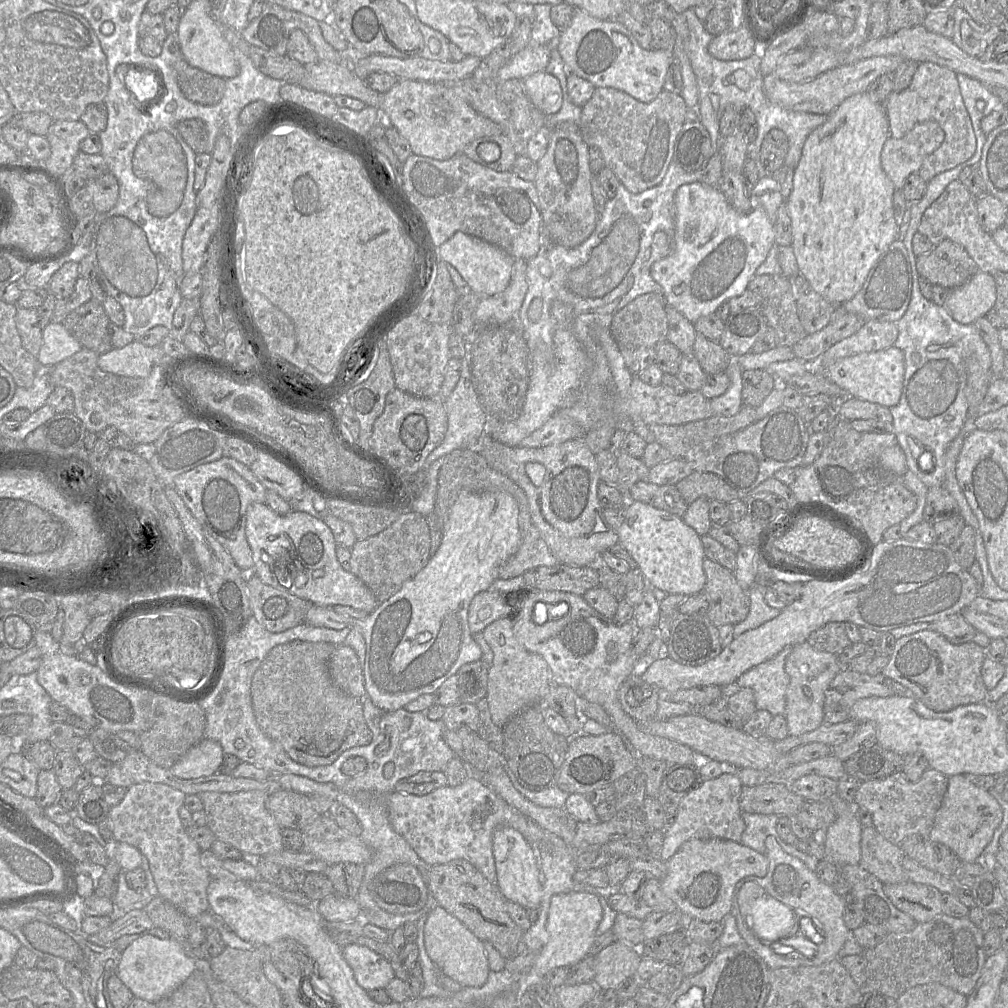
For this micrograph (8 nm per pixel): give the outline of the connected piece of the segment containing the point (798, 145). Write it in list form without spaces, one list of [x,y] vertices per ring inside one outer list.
[[[757,73],[757,78],[753,78],[753,84],[751,83],[751,78],[750,78],[749,88],[746,90],[743,90],[740,87],[737,87],[735,84],[729,85],[728,83],[726,83],[726,79],[725,79],[725,84],[724,84],[724,80],[722,80],[721,87],[720,87],[720,83],[719,83],[719,89],[717,90],[718,92],[720,92],[720,95],[721,95],[721,97],[718,96],[719,121],[720,121],[720,118],[721,118],[721,116],[722,116],[722,114],[727,106],[749,108],[753,111],[753,113],[755,115],[755,118],[757,121],[757,138],[754,139],[753,141],[750,141],[750,143],[748,144],[748,157],[756,162],[757,167],[758,167],[758,171],[760,173],[760,177],[774,174],[774,173],[768,172],[761,165],[760,158],[759,158],[760,148],[761,148],[761,143],[763,141],[763,138],[771,129],[777,128],[777,129],[780,129],[780,130],[785,132],[785,134],[788,138],[788,152],[787,152],[787,156],[785,158],[784,165],[791,168],[791,169],[794,169],[798,165],[799,160],[801,158],[802,148],[803,148],[803,145],[805,143],[805,140],[811,134],[811,132],[813,132],[816,128],[821,126],[826,120],[826,116],[823,114],[792,111],[792,110],[785,109],[777,104],[772,103],[766,97],[766,95],[764,93],[763,80],[764,80],[764,76],[762,76],[760,73]]]

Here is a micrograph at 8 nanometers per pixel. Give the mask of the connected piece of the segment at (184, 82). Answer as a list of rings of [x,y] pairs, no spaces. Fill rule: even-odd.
[[[185,59],[178,60],[172,69],[185,99],[204,106],[216,105],[222,99],[226,79],[193,67]]]

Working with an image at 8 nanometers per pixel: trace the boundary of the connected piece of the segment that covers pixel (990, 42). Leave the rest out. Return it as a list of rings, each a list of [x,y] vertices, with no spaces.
[[[962,21],[960,25],[962,49],[970,56],[982,61],[993,59],[994,49],[1002,40],[999,27],[990,23],[986,25],[988,25],[988,30],[984,33],[973,30],[967,21]]]

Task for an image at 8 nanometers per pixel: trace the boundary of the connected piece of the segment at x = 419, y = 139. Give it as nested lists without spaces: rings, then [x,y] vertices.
[[[398,79],[397,83],[388,92],[381,95],[380,111],[382,114],[382,119],[385,121],[385,123],[388,126],[392,126],[393,128],[395,128],[399,132],[399,134],[409,142],[413,154],[431,158],[437,161],[448,160],[453,156],[455,156],[456,154],[461,153],[463,148],[469,142],[477,138],[501,134],[501,128],[499,125],[497,125],[489,118],[475,111],[465,100],[463,100],[454,91],[453,87],[449,84],[439,84],[439,83],[424,82],[424,81],[418,81],[418,80]]]

